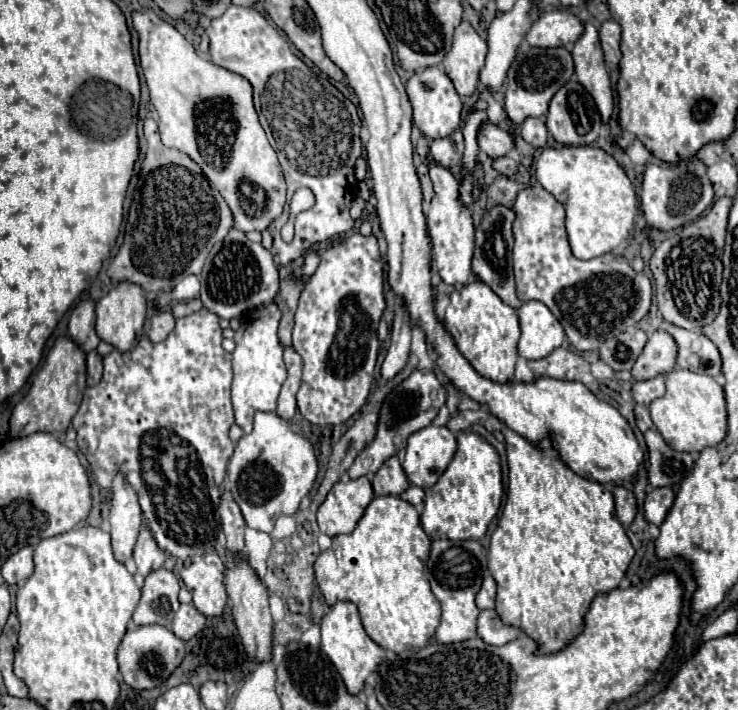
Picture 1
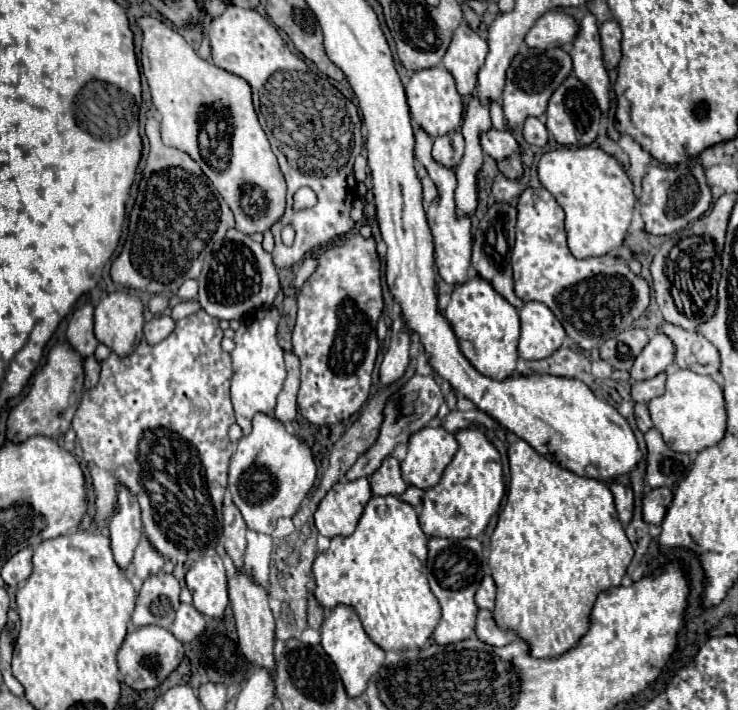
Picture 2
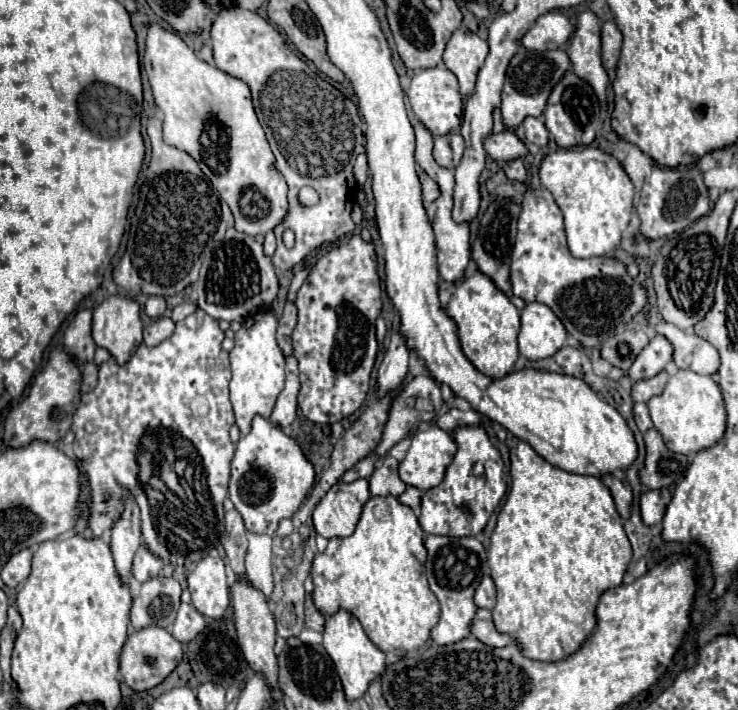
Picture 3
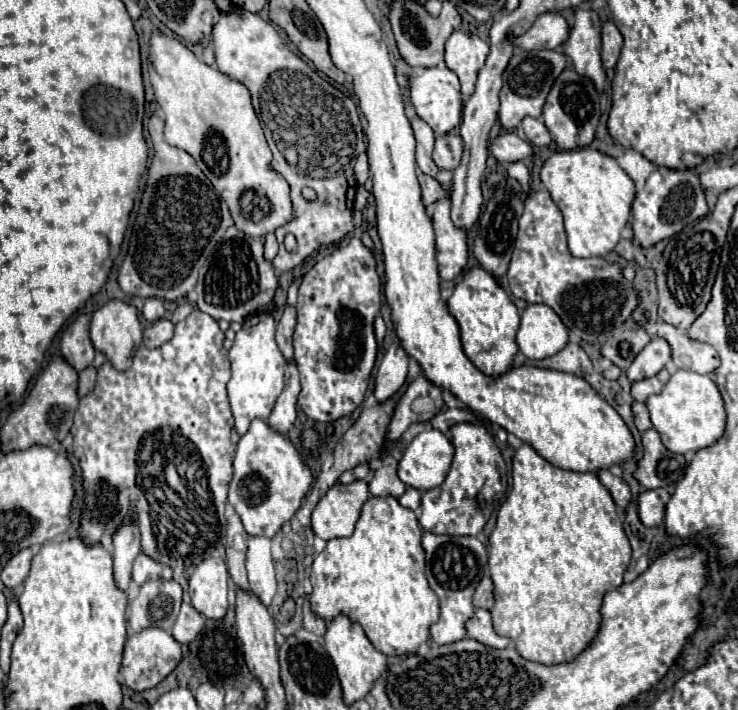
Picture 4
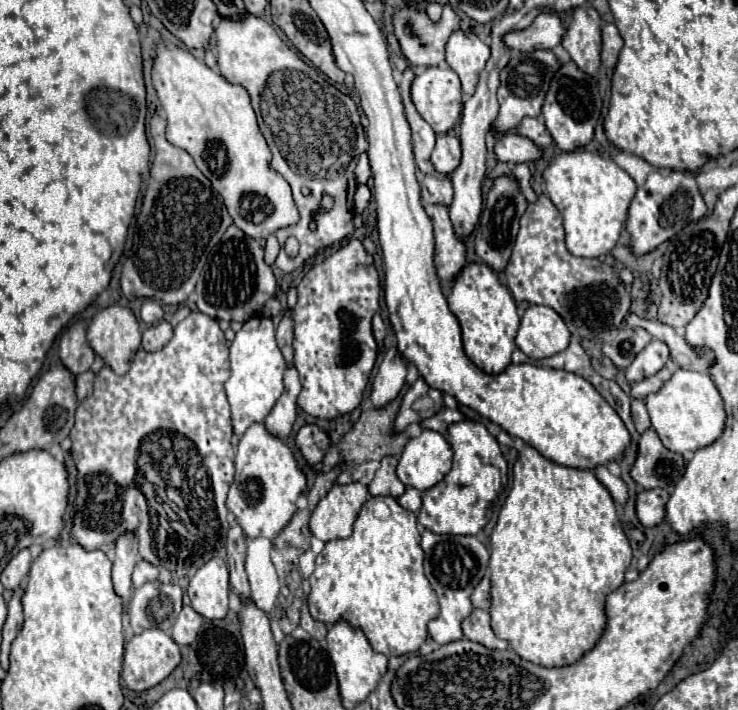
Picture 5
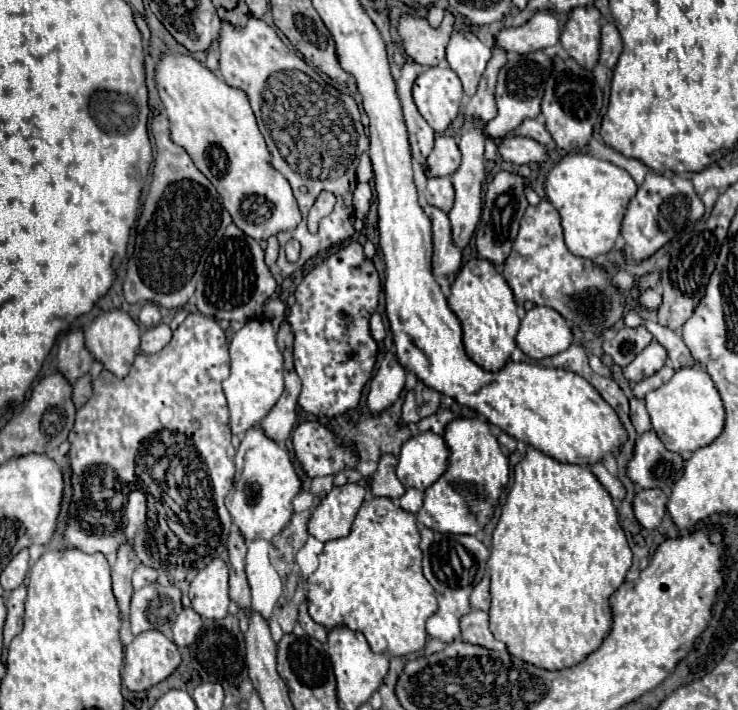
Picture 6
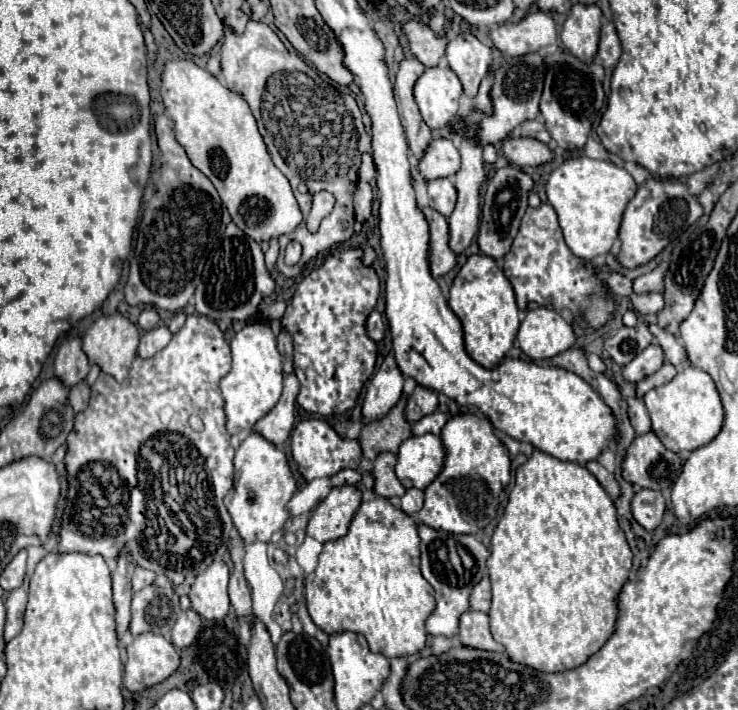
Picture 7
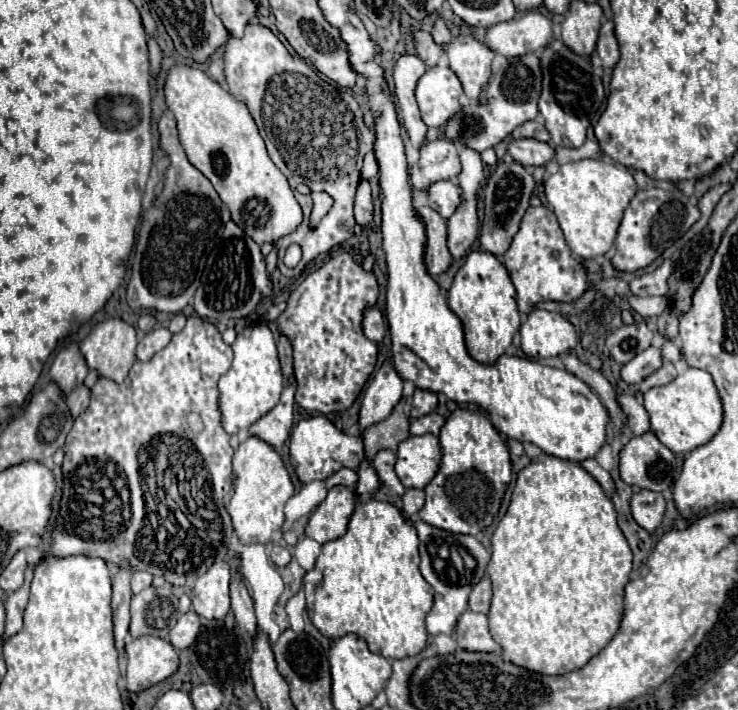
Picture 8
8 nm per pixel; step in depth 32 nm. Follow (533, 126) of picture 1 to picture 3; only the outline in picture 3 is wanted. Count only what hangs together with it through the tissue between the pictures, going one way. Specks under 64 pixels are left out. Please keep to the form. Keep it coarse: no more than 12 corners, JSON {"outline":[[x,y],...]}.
{"outline":[[526,118],[524,134],[534,146],[548,144],[542,118]]}

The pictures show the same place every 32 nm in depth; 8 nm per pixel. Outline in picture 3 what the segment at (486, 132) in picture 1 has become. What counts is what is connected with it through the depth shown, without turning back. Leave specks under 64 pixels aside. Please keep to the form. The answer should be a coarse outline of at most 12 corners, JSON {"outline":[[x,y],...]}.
{"outline":[[510,130],[488,134],[484,150],[496,162],[522,158],[528,148]]}

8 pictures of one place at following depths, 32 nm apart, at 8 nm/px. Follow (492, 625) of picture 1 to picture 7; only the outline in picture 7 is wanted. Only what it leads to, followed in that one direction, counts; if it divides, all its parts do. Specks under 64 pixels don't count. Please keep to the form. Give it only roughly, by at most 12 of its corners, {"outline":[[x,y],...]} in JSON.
{"outline":[[462,614],[462,644],[502,652],[488,628],[488,614]]}

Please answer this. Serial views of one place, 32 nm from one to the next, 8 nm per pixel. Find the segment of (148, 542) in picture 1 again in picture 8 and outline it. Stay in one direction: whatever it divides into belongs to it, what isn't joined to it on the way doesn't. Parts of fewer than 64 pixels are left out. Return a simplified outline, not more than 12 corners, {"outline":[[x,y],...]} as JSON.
{"outline":[[136,570],[132,576],[132,592],[152,584],[152,574]]}

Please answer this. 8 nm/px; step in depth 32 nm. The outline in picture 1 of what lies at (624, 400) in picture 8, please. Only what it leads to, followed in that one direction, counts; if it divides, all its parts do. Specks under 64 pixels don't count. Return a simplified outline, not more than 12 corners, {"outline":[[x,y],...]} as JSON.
{"outline":[[636,404],[636,426],[646,432],[654,426],[644,404]]}

